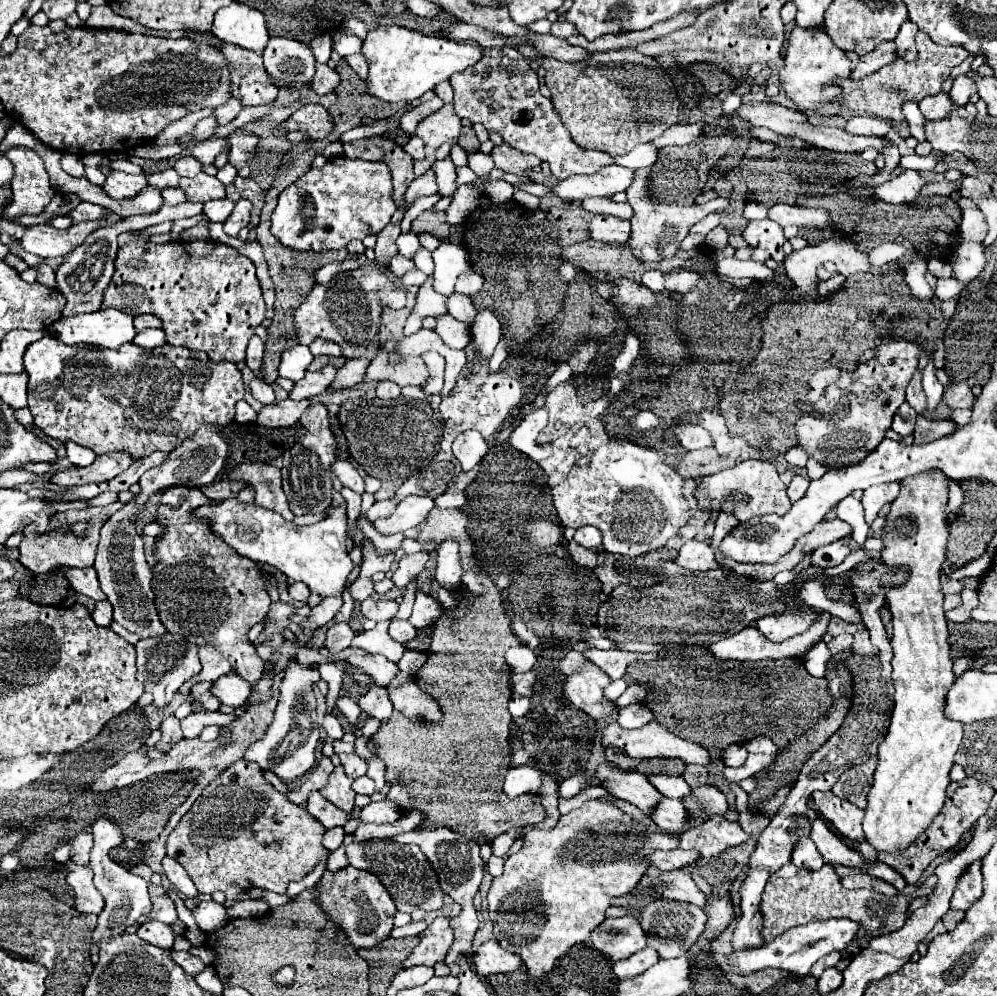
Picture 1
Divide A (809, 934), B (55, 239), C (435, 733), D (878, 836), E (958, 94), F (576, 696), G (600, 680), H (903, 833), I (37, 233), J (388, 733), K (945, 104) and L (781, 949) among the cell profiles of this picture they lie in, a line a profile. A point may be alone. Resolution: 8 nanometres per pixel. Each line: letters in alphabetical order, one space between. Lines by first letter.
A L
B I
C J
D H
E
F G
K

